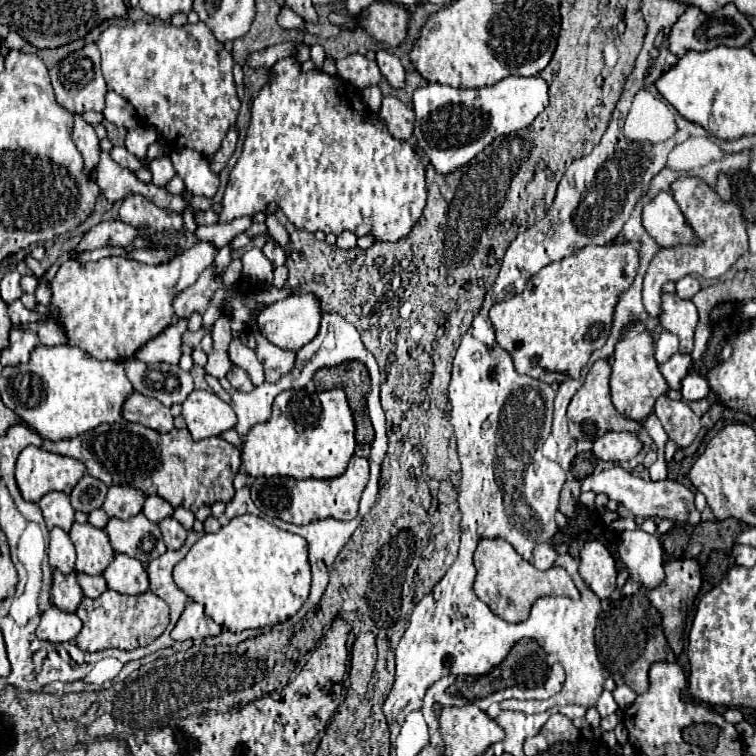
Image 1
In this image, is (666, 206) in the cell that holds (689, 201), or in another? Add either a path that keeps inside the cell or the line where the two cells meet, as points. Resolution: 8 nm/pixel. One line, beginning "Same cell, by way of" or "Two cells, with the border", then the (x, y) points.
Two cells, with the border (701, 239), (694, 233), (689, 222), (686, 221), (686, 216), (682, 213), (681, 207), (673, 198), (671, 191)

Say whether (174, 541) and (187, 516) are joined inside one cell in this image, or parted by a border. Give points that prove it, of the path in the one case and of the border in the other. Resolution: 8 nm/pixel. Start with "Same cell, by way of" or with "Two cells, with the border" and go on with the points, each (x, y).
Two cells, with the border (172, 517), (175, 518), (175, 520), (178, 520), (188, 531)

